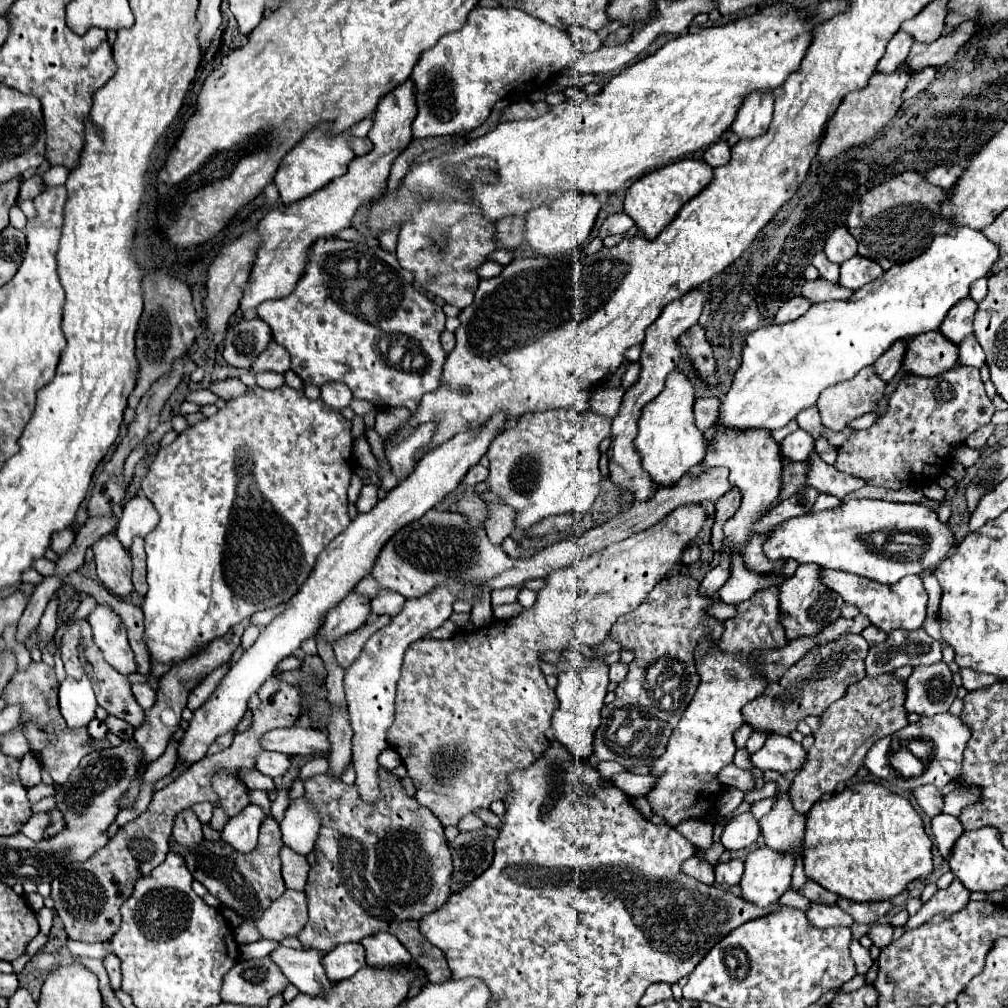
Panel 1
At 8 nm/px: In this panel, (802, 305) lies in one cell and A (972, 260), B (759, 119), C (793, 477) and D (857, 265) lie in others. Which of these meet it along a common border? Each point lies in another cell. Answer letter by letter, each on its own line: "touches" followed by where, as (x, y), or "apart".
A: touches (793, 319)
B: apart
C: apart
D: apart

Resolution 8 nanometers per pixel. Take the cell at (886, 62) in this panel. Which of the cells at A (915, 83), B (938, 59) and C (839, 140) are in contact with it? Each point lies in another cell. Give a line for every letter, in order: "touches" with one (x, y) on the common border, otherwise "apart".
A: apart
B: touches (908, 52)
C: touches (891, 71)

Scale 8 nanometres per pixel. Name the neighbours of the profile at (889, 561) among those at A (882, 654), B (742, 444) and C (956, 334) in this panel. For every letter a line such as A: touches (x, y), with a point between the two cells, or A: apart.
A: apart
B: touches (765, 555)
C: apart

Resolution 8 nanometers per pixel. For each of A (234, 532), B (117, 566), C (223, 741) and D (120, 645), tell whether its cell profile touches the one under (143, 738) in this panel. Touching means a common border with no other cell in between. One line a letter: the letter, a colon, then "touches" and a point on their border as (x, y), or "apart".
A: touches (226, 632)
B: apart
C: apart
D: apart

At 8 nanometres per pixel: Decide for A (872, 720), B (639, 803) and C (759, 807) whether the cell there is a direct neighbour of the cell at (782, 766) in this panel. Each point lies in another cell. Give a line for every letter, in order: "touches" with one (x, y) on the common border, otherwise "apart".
A: touches (803, 761)
B: apart
C: apart

